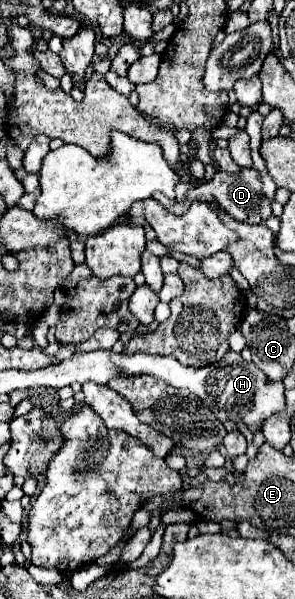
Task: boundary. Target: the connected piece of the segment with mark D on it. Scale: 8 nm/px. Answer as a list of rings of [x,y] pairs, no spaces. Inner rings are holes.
[[[242,169],[242,175],[230,175],[230,173],[224,173],[224,171],[218,171],[214,175],[214,179],[210,179],[208,183],[200,185],[200,187],[192,187],[186,195],[186,201],[184,203],[176,203],[172,199],[166,199],[164,195],[158,195],[154,193],[152,199],[156,199],[158,203],[162,203],[170,213],[174,215],[180,215],[184,213],[190,203],[194,199],[202,199],[202,201],[216,201],[230,217],[242,221],[242,223],[252,223],[252,225],[264,225],[268,217],[272,217],[272,209],[270,209],[270,201],[262,195],[262,181],[260,181],[260,175],[258,171],[254,169]]]

